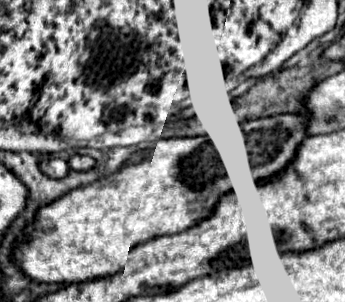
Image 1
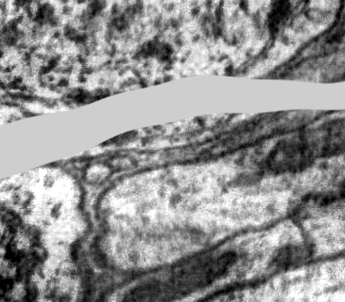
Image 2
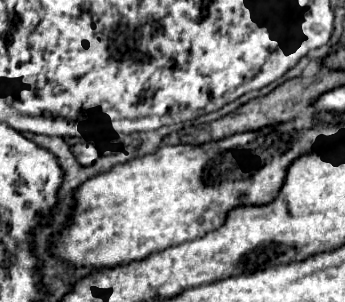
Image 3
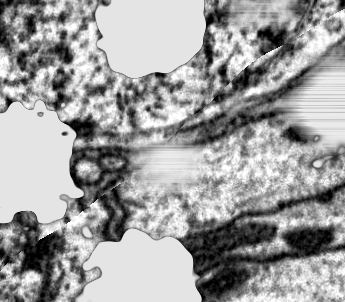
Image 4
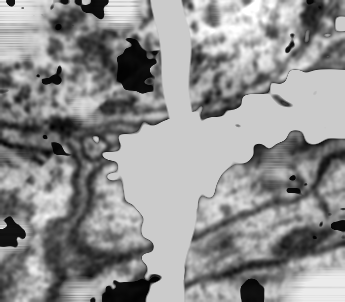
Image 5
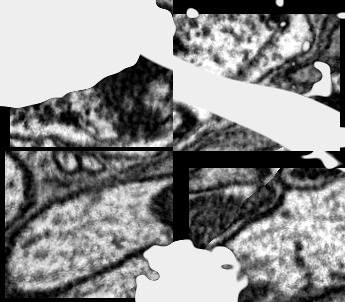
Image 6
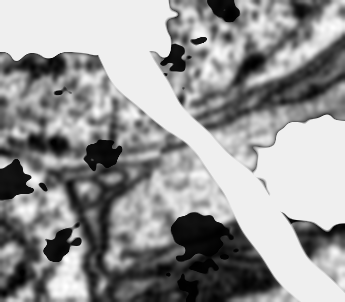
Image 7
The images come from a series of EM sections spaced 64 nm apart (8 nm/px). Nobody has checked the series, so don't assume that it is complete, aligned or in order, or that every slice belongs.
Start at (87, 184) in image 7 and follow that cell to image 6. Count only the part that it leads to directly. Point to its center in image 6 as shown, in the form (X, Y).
(68, 161)

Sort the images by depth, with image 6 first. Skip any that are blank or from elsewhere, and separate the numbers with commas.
6, 1, 3, 5, 2, 4, 7

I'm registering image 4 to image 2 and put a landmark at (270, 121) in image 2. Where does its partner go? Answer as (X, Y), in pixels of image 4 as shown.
(275, 99)

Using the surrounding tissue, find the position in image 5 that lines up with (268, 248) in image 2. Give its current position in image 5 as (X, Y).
(291, 227)

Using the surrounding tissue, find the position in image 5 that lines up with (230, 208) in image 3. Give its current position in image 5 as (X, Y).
(258, 197)

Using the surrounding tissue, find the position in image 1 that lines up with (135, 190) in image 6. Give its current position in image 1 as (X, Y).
(131, 176)

